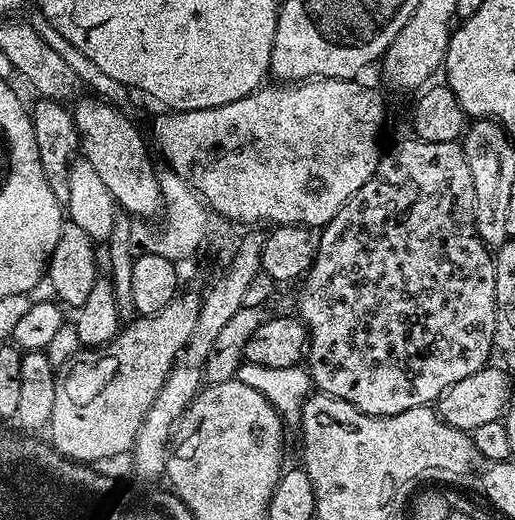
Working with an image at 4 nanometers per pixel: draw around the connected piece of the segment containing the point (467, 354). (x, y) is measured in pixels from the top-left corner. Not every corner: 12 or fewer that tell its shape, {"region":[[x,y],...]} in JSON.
{"region":[[402,140],[318,236],[319,393],[369,416],[487,367],[458,142]]}

